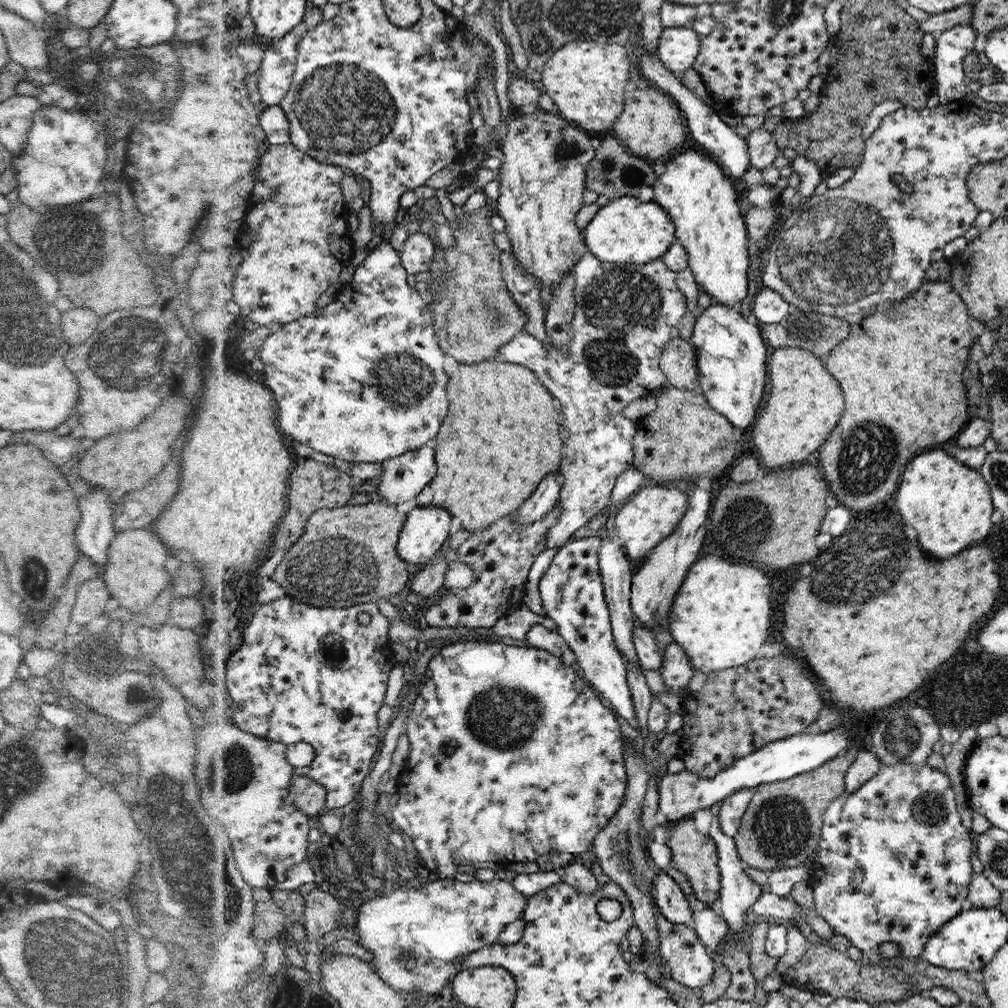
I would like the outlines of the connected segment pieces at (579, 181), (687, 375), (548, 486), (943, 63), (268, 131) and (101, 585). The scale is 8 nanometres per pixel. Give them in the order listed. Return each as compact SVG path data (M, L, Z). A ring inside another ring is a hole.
M520 111L516 117L509 118L498 144L504 158L502 166L496 171L501 190L496 199L496 209L505 223L512 252L518 252L518 263L527 273L538 277L538 281L542 282L544 310L547 310L553 292L560 287L567 272L575 267L576 250L582 242L574 218L582 208L584 180L588 179L588 176L584 176L584 168L594 160L594 148L590 146L590 138L584 134L584 130L576 130L572 123L564 117L556 118L555 112Z
M680 337L671 339L661 356L661 368L668 377L668 385L676 388L695 390L699 383L694 348Z
M558 470L545 476L534 494L516 510L519 526L534 524L537 520L542 520L546 513L553 509L553 506L559 501L561 479L562 475Z
M958 25L935 35L934 68L937 68L939 102L962 99L970 91L962 72L962 60L974 50L978 34L966 25Z
M280 105L266 106L261 115L261 126L272 145L284 145L293 143L293 128L291 120Z
M95 577L83 583L77 596L71 611L71 621L81 627L86 627L96 616L102 616L106 602L112 597L103 577Z

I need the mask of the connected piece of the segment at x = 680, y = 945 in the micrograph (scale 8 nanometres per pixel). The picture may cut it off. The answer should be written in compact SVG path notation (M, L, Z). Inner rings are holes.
M657 912L657 928L660 930L660 951L665 966L671 972L671 978L676 982L690 988L700 988L704 984L709 984L710 978L714 972L714 960L706 952L701 938L698 938L697 932L689 924L674 924L665 914Z

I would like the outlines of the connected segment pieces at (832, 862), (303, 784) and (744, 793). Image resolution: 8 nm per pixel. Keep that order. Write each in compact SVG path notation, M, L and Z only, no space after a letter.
M892 760L889 764L880 766L878 773L856 792L843 792L825 811L821 847L818 852L820 857L814 863L810 876L816 911L828 922L834 934L842 934L851 942L852 954L868 962L876 964L884 959L878 950L882 942L899 944L901 947L899 956L903 956L903 958L924 957L924 948L929 942L929 938L940 931L949 920L962 912L962 902L966 900L966 894L969 894L969 886L973 878L972 864L970 864L972 850L970 848L972 848L970 832L966 830L965 826L962 826L961 813L957 811L956 793L953 791L949 775L944 773L942 769L926 766L926 763L900 763Z
M294 777L291 791L297 805L305 813L315 815L326 811L329 790L317 780L314 780L314 777Z
M743 788L722 801L719 810L719 827L726 836L735 837L741 827L741 818L744 816L752 797L753 788Z

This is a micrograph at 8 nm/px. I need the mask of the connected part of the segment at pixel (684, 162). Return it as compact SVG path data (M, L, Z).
M684 150L676 153L672 160L666 161L666 172L658 178L654 186L653 202L662 206L676 225L676 242L680 243L688 255L688 268L693 272L694 280L702 292L709 294L718 305L736 307L738 302L747 298L748 292L748 237L742 212L736 202L736 190L732 182L724 176L722 168L708 158L701 150Z

